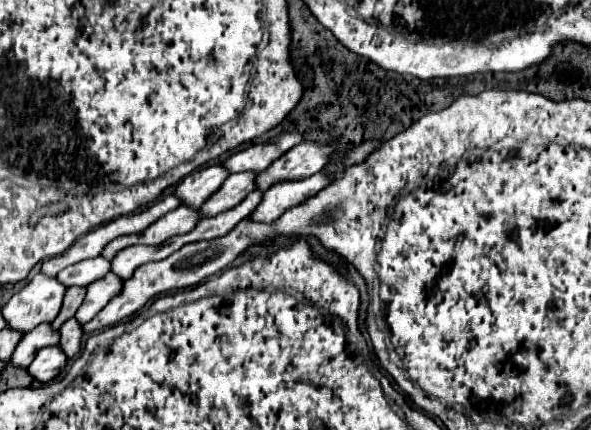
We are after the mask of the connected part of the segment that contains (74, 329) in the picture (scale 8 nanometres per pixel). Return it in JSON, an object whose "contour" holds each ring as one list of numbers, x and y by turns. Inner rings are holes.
{"contour":[[69,319,67,323,63,323,63,327,59,329,59,347,63,349,63,353,67,357,75,357,77,351,79,351,79,345,81,345,81,325,75,321,75,319]]}

